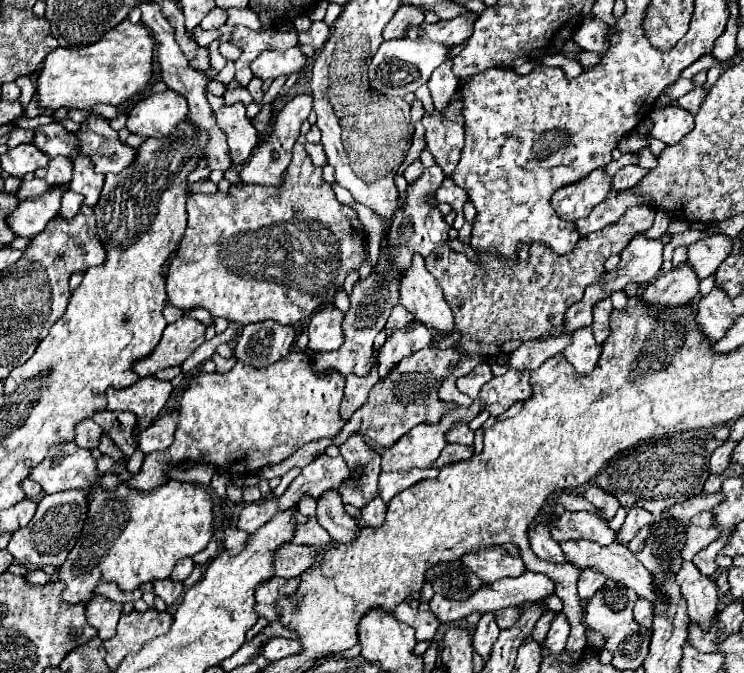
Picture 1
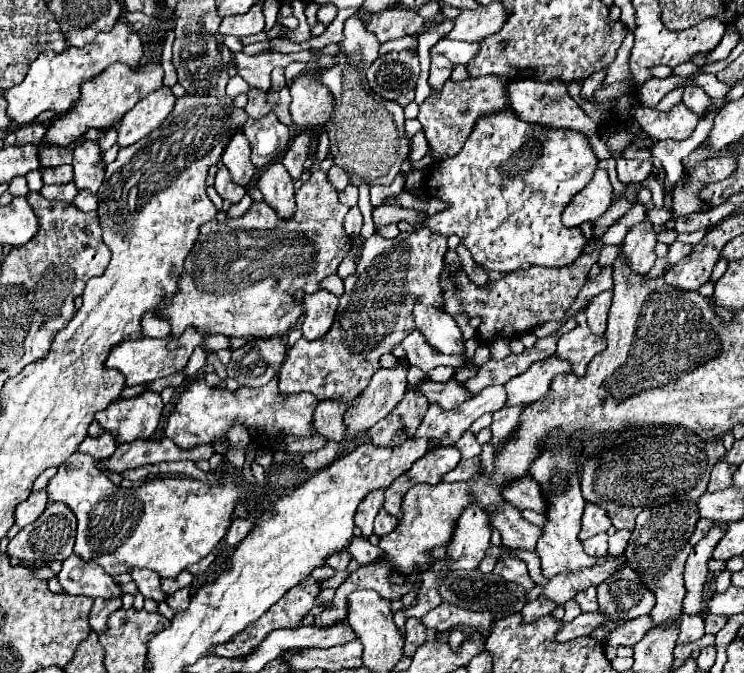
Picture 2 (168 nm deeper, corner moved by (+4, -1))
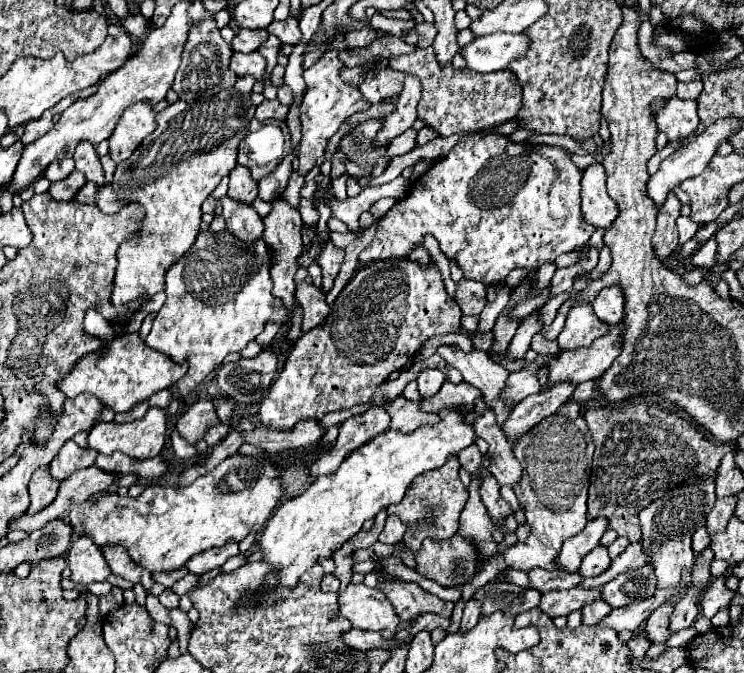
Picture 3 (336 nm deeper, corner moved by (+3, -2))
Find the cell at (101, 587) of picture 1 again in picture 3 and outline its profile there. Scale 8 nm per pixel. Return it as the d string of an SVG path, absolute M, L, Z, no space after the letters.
M75 537L75 541L69 547L69 569L71 569L71 581L79 585L95 583L95 581L105 581L109 571L109 565L103 559L101 549L93 543L93 539Z

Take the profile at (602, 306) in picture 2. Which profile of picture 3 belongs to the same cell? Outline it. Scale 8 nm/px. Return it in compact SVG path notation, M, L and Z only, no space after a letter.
M611 285L601 289L593 301L593 309L601 321L609 323L611 327L617 325L625 315L625 297L621 285Z

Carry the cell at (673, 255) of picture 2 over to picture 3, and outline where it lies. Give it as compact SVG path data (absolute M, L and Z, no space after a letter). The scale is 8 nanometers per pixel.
M714 237L703 243L696 253L691 257L693 265L705 267L715 273L728 270L726 264L718 264L716 261L717 243Z

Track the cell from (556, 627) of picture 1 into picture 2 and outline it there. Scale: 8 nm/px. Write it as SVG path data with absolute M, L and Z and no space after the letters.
M582 612L572 622L560 624L560 630L556 630L556 642L568 642L578 636L588 636L604 622L606 622L606 616L600 612Z

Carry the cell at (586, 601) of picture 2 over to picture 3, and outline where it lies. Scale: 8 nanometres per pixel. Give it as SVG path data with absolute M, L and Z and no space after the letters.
M599 599L591 605L585 605L583 607L583 623L585 625L597 625L597 623L601 623L603 615L609 615L611 609L613 607L609 607L609 603L605 603L603 599Z

